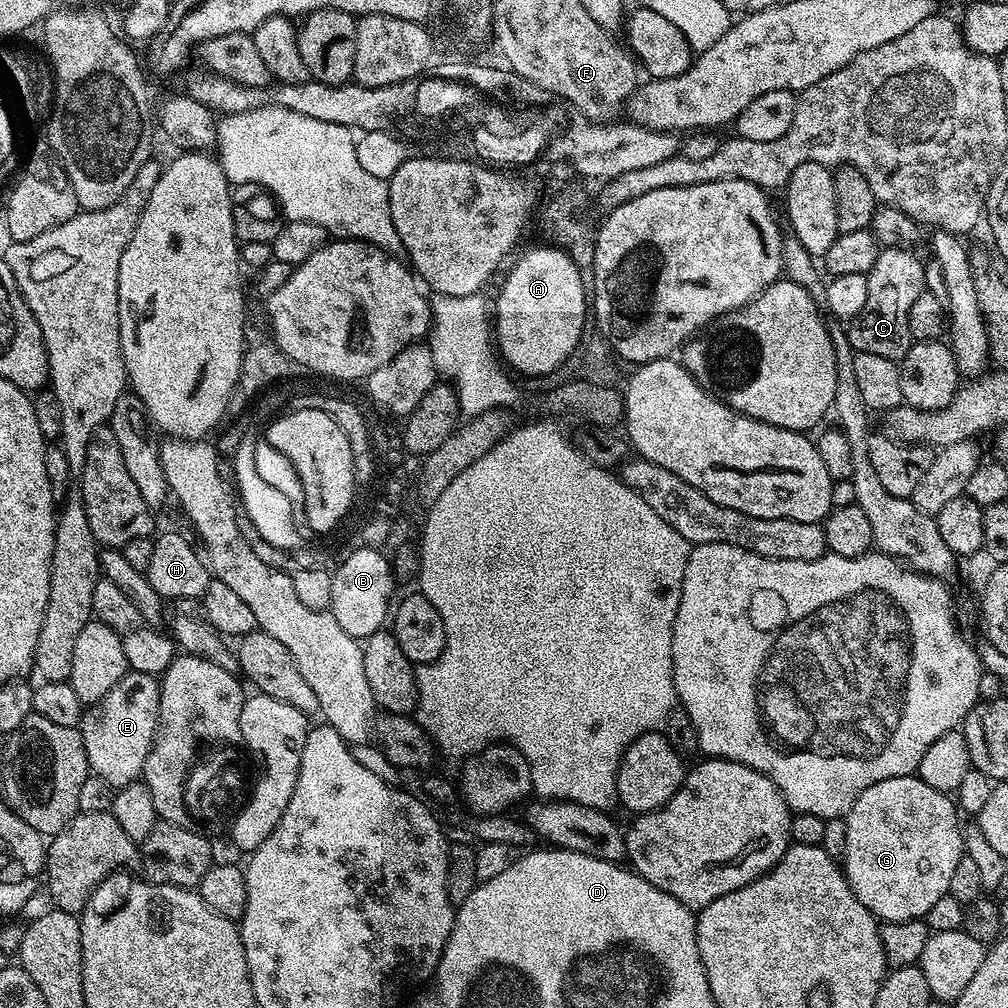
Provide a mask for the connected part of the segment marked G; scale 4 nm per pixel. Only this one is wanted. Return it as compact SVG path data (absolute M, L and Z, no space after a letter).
M919 775L886 778L886 782L874 782L874 786L866 786L866 790L862 790L862 794L858 794L854 806L848 811L846 817L846 850L842 857L842 867L850 890L854 890L854 898L858 898L858 902L862 902L862 906L866 906L866 910L870 910L880 922L902 922L903 920L918 920L927 917L930 906L934 906L934 902L938 902L938 898L948 895L950 877L953 876L958 862L965 855L964 833L960 818L962 819L962 816L953 797L947 792L934 790L934 786L926 786L926 782L922 782Z

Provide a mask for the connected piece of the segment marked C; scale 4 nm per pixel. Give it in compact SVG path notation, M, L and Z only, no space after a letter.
M884 248L878 254L872 269L867 272L866 306L862 306L862 310L856 315L856 319L851 321L846 328L848 341L853 352L878 354L881 358L890 358L899 362L912 349L914 341L908 329L910 306L913 304L914 298L918 298L918 294L925 291L924 264L915 256L914 252L907 248Z

